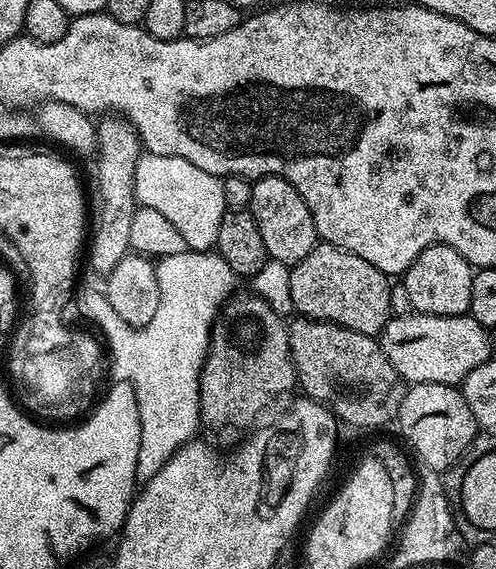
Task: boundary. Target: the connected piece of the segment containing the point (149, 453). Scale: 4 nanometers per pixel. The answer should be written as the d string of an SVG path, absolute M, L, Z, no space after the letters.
M187 249L183 253L157 259L155 266L159 277L159 309L155 309L155 317L151 317L145 327L127 325L127 321L123 321L123 317L119 317L119 313L111 309L111 301L107 301L104 290L97 288L96 291L93 287L85 287L82 291L80 288L75 295L78 309L87 318L94 319L98 329L105 334L104 342L107 344L108 354L109 351L113 354L113 371L117 374L116 378L131 384L135 389L141 426L137 473L142 480L150 479L156 471L163 469L163 465L167 465L172 455L198 434L197 423L202 422L201 370L209 352L209 333L217 322L221 308L234 294L233 286L239 283L231 265L227 265L227 261L223 261L223 257L213 251Z

